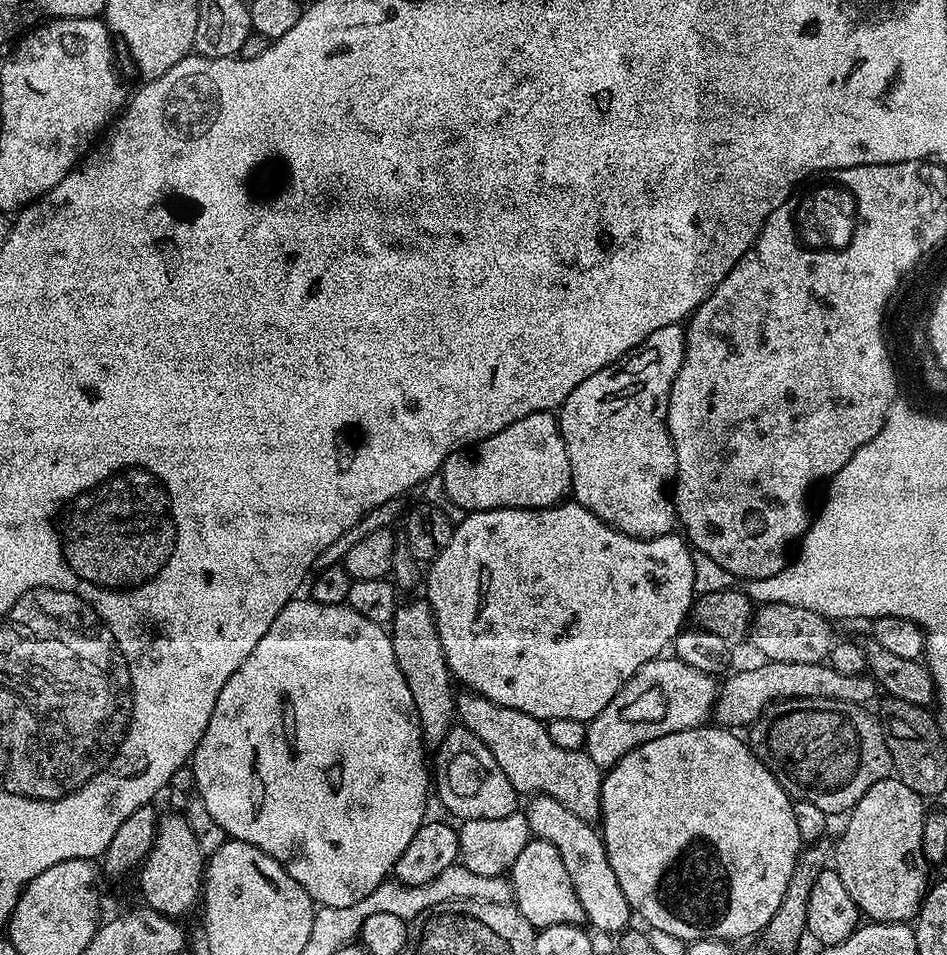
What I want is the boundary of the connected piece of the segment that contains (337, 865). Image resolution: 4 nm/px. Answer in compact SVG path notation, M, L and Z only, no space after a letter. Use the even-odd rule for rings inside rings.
M311 598L300 599L290 601L278 618L270 622L270 630L266 630L258 646L250 650L250 658L246 658L242 667L230 674L226 686L222 686L218 702L214 702L214 714L210 714L210 722L206 726L206 734L202 734L192 752L190 769L192 780L196 783L195 795L206 806L210 818L222 826L225 837L258 846L258 850L270 854L270 858L278 861L286 874L290 874L290 878L294 878L294 882L298 882L298 886L302 886L317 905L325 908L354 906L354 902L362 902L366 894L389 879L398 858L402 858L402 850L410 846L410 838L414 838L421 824L425 823L428 792L430 796L430 768L424 765L426 745L410 686L406 686L406 678L402 678L402 670L398 670L398 662L394 658L391 635L381 625L370 622L370 618L362 618L358 610L347 604L326 606Z

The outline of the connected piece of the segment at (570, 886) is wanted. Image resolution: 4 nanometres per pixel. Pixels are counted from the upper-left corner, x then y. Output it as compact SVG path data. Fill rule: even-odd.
M529 839L526 850L522 850L522 854L518 854L518 862L514 862L510 879L514 907L533 928L539 930L559 924L580 926L585 923L582 902L578 902L578 894L574 894L574 882L570 882L562 857L550 842Z

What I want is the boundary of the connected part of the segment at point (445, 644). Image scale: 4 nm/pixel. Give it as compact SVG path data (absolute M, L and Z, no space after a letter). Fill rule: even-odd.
M561 502L550 508L491 508L485 512L469 512L463 518L465 520L461 524L459 521L453 527L450 546L446 546L446 550L439 552L427 565L426 599L432 607L438 638L453 677L459 683L461 680L467 691L498 706L522 710L522 714L530 714L545 722L554 718L590 721L612 701L614 694L618 694L621 686L643 664L657 659L663 653L660 651L675 641L676 635L685 627L684 619L689 619L697 591L694 586L693 549L683 535L669 534L639 540L637 536L628 536L611 528L605 520L575 502Z

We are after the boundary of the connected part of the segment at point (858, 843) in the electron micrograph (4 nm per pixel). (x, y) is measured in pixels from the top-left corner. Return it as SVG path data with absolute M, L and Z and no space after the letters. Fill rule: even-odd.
M889 778L874 782L866 794L847 813L844 833L834 844L834 867L838 878L842 878L842 886L850 893L850 898L860 907L861 913L869 921L878 924L902 924L911 921L920 911L920 903L924 893L930 887L928 871L930 865L922 854L922 822L926 811L922 797L910 790L900 780Z

